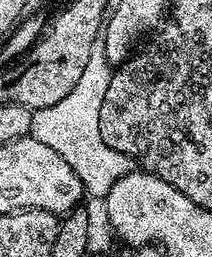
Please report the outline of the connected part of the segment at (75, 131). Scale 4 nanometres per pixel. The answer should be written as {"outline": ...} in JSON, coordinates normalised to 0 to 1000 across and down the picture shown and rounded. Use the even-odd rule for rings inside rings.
{"outline":[[[458,148],[429,183],[429,218],[410,230],[406,268],[349,350],[255,412],[160,428],[142,502],[142,529],[222,572],[250,572],[250,584],[335,638],[340,661],[392,708],[406,747],[458,774],[491,774],[561,696],[590,693],[637,658],[627,615],[599,595],[542,588],[533,572],[491,556],[467,506],[467,436],[505,362],[528,272],[533,261],[500,214],[491,148]]]}

